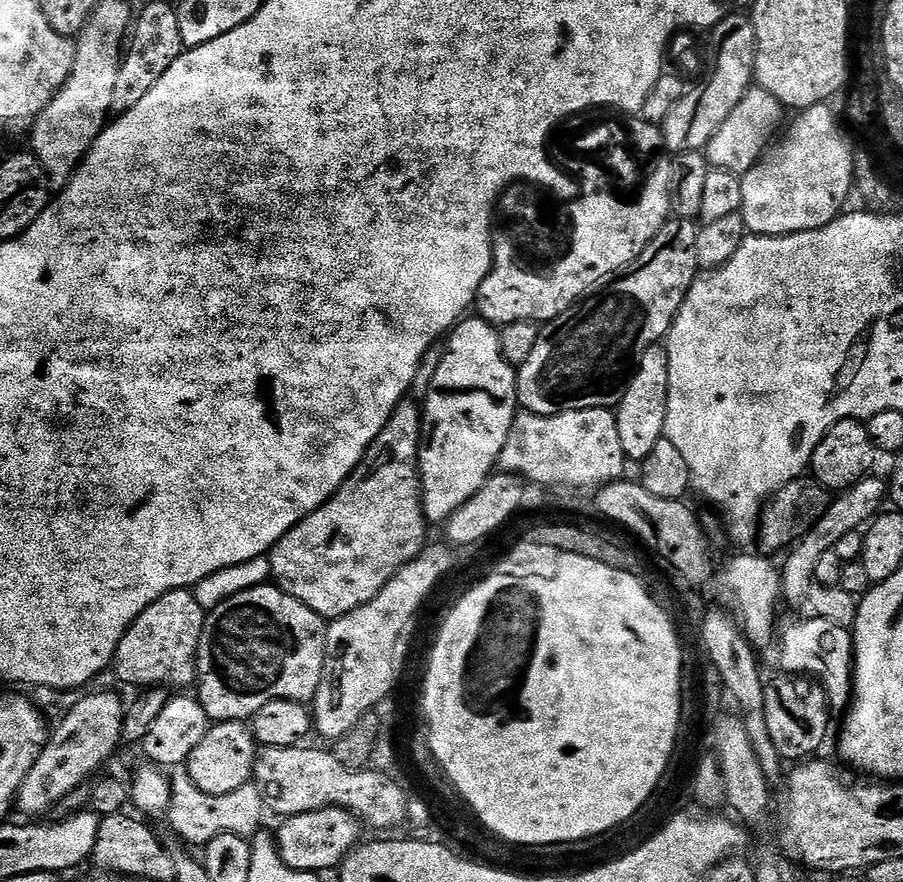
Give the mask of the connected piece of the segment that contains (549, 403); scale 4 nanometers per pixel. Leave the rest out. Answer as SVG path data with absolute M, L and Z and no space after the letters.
M676 244L673 248L664 248L649 264L643 264L635 269L637 272L633 276L625 280L617 279L617 284L601 298L600 305L585 320L578 321L569 332L560 332L553 340L540 345L525 360L524 365L519 365L516 395L523 411L525 408L539 418L559 418L566 412L595 408L615 410L620 407L628 381L644 357L645 350L659 345L667 337L684 304L684 297L698 279L696 250L692 246L683 248Z

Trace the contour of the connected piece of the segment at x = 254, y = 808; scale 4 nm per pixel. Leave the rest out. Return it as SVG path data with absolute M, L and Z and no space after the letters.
M187 765L169 769L166 775L172 788L170 824L175 830L173 833L187 845L196 844L198 848L202 848L214 837L226 832L250 838L261 829L262 818L266 816L266 805L255 785L242 787L232 795L214 796L193 785Z

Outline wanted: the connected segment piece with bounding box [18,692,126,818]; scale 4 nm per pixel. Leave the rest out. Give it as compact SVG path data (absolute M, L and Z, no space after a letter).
M112 692L81 695L78 704L63 713L64 721L57 728L55 725L44 753L20 787L18 808L28 815L25 817L43 817L40 816L43 812L62 803L71 792L78 791L97 775L95 772L115 754L116 747L121 747L125 715L125 701L120 701Z

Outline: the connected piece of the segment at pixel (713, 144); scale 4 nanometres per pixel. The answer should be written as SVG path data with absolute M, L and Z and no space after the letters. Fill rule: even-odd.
M759 86L749 87L744 97L738 101L726 118L726 122L708 143L706 155L709 161L707 160L707 163L721 172L735 174L748 172L755 164L760 163L762 157L769 151L773 143L772 135L776 131L779 133L785 123L784 115L786 115L786 109L778 102L778 98L774 98L774 94L770 94ZM780 123L782 123L781 128Z

